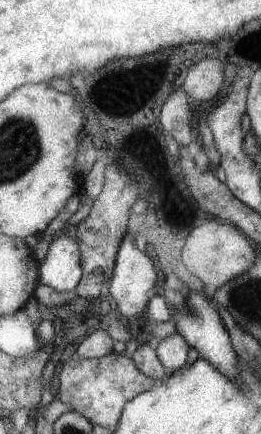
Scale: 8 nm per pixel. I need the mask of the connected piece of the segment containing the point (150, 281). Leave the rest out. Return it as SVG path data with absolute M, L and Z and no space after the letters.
M130 235L123 236L124 240L119 246L116 262L113 268L113 277L109 282L110 288L108 294L111 296L114 310L117 315L124 315L126 318L142 320L144 316L144 308L148 304L148 290L154 286L156 282L156 272L152 266L150 256L142 252L135 243L135 240L130 239Z

